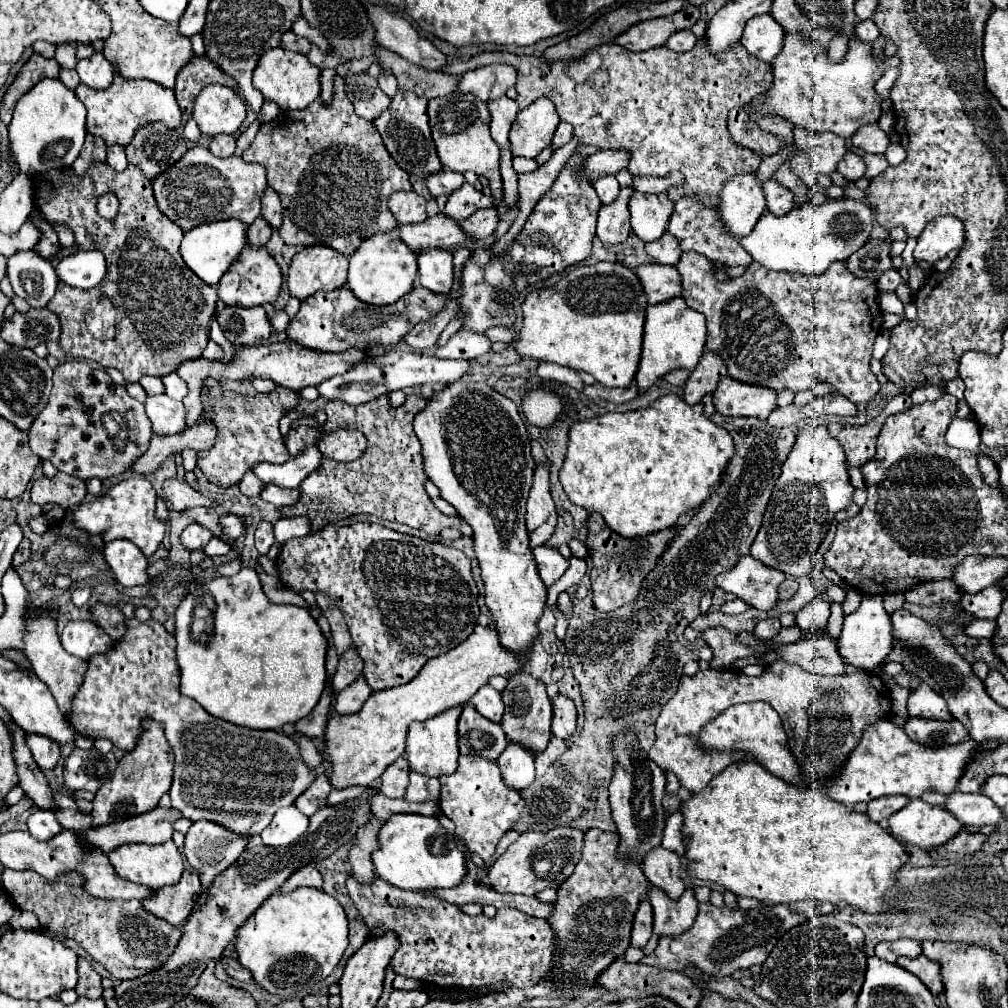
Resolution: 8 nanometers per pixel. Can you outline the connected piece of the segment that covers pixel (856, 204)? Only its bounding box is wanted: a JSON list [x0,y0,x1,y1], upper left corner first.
[741,199,873,275]

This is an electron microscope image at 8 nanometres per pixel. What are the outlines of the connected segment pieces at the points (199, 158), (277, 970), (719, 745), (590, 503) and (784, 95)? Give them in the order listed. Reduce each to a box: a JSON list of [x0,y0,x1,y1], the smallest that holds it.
[[153,145,267,231],[235,887,347,997],[701,703,809,787],[559,393,731,537],[745,33,885,137]]

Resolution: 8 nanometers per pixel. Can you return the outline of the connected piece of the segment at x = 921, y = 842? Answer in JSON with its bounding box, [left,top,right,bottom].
[889,799,963,849]

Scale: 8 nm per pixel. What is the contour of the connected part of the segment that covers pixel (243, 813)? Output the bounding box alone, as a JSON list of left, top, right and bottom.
[69,619,315,837]

